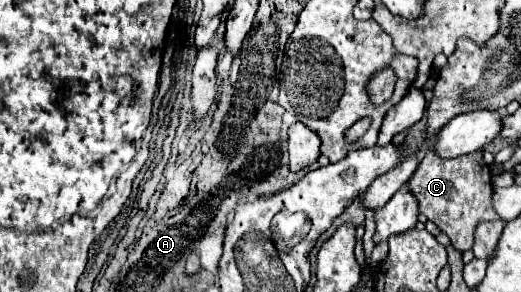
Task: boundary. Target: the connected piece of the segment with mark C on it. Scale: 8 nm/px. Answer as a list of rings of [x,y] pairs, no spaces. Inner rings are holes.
[[[428,150],[406,186],[418,200],[420,214],[434,222],[450,238],[450,244],[458,252],[472,248],[474,226],[478,226],[480,222],[498,220],[498,214],[492,208],[490,168],[482,162],[482,152],[442,160],[432,150]]]

